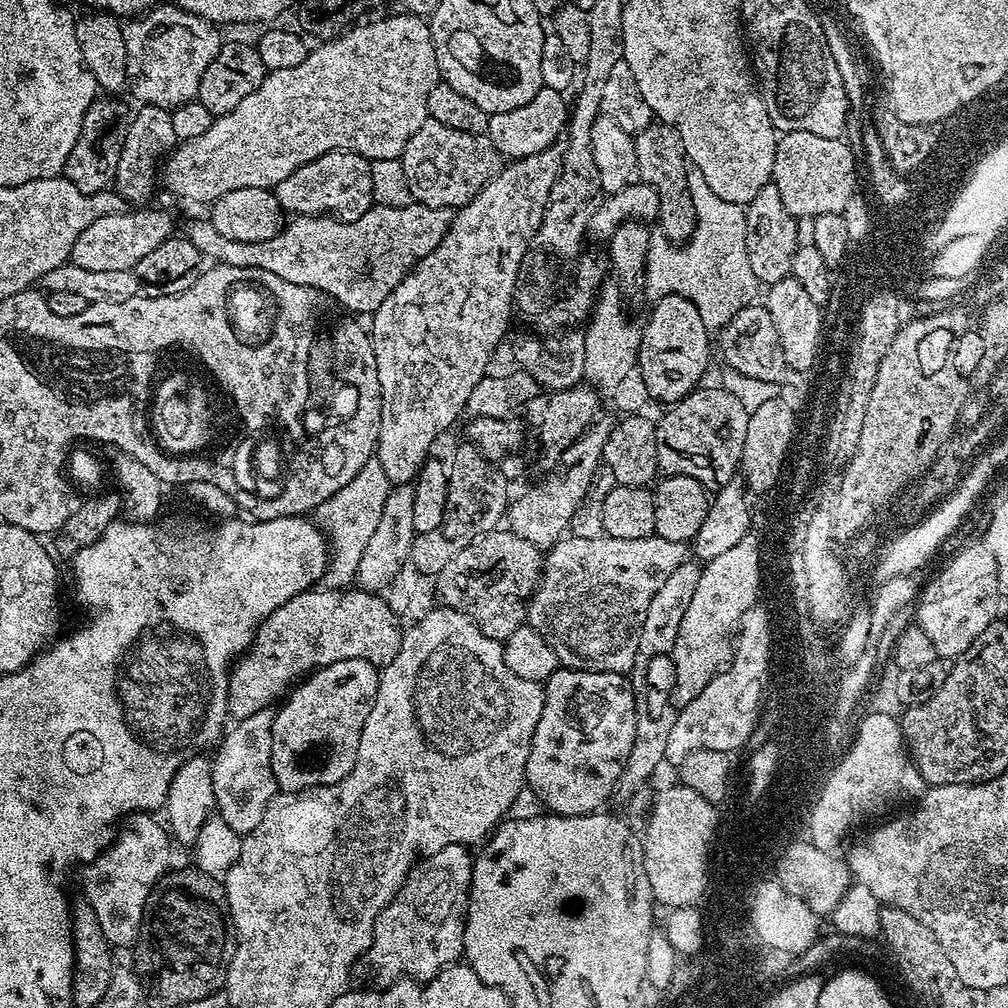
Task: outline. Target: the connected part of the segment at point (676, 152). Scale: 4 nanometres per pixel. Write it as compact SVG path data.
M653 122L650 126L646 126L646 130L635 133L634 154L638 154L640 180L657 191L658 202L660 203L658 227L660 226L661 230L664 231L661 232L663 239L669 242L687 242L691 240L692 231L696 229L696 211L688 189L690 161L684 155L684 143L680 141L680 135L668 124Z

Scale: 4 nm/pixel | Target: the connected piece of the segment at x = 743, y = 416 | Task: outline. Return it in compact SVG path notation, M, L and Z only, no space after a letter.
M697 387L686 398L667 409L661 420L655 421L656 441L658 442L658 469L664 476L685 476L694 478L706 490L724 489L735 481L743 458L743 443L746 442L747 422L749 412L734 394L725 388L706 389Z

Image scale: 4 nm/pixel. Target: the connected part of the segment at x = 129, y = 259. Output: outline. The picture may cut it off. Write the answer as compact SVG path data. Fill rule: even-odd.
M147 208L106 214L90 222L90 226L86 226L82 234L78 234L78 242L74 242L71 264L80 266L82 270L135 269L136 264L142 262L146 254L150 254L150 250L162 246L162 242L166 242L174 232L171 218L162 209Z

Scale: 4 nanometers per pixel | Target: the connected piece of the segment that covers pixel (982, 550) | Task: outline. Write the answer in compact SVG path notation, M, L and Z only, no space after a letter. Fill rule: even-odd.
M987 543L968 544L961 552L956 552L948 560L948 565L929 582L923 585L918 596L920 605L916 608L915 623L934 642L934 650L937 657L955 658L961 656L966 649L997 619L996 607L1000 604L1000 591L1002 585L998 578L998 562L994 562L994 554L988 548Z

